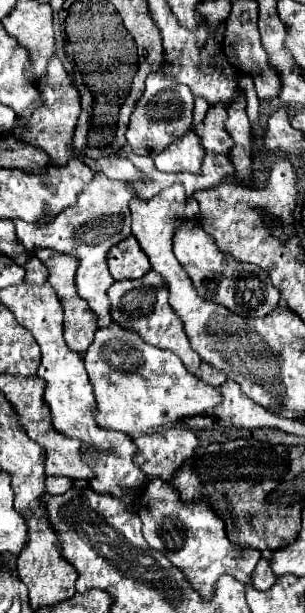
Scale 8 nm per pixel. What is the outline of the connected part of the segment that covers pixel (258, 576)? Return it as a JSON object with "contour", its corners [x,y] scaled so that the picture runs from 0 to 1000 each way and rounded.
{"contour":[[[862,909],[849,918],[843,918],[843,925],[836,925],[836,931],[830,931],[830,941],[823,941],[823,951],[830,951],[830,958],[843,961],[843,964],[875,964],[895,951],[902,951],[902,938],[895,938],[895,931],[882,928],[882,918],[875,918],[875,912]]]}

